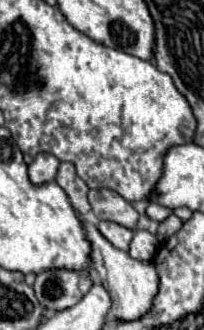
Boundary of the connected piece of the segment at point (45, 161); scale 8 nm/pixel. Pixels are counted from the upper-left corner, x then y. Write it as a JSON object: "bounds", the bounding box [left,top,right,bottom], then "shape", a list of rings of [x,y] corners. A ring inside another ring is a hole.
{"bounds":[29,153,59,185],"shape":[[[47,153],[37,155],[29,165],[29,179],[35,185],[51,183],[55,181],[57,169],[59,169],[59,159],[55,159],[55,155],[47,155]]]}

